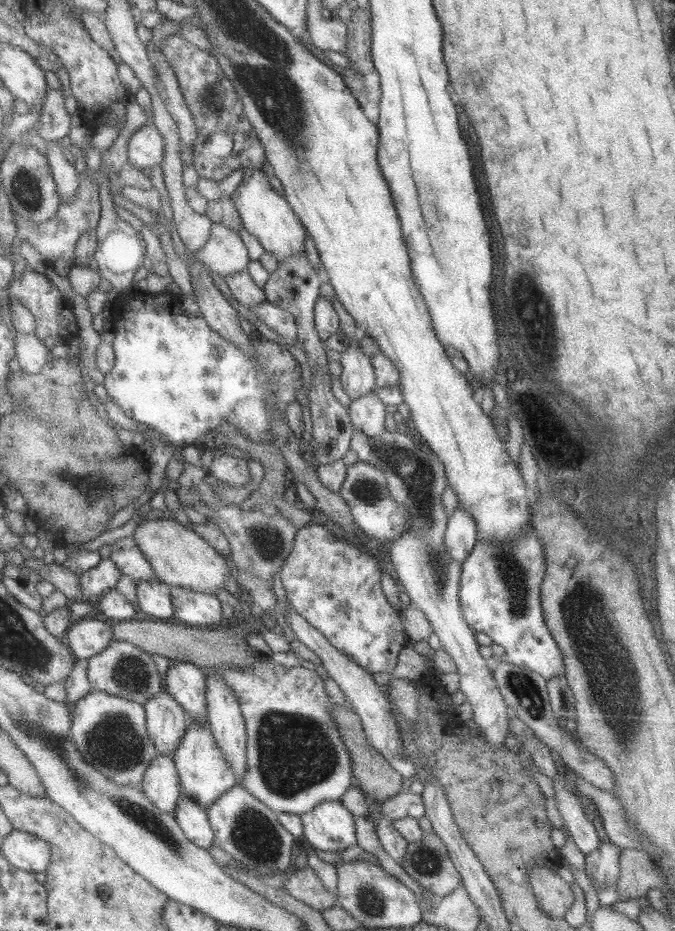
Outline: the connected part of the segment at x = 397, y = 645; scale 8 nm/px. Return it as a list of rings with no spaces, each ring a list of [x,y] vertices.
[[[309,524],[298,530],[293,552],[287,557],[280,572],[289,605],[305,616],[343,654],[350,656],[371,675],[377,672],[392,673],[397,668],[403,648],[413,644],[407,636],[401,612],[389,604],[383,592],[383,571],[379,563],[379,557],[370,547],[355,547],[337,538],[337,534],[331,534],[325,526]]]

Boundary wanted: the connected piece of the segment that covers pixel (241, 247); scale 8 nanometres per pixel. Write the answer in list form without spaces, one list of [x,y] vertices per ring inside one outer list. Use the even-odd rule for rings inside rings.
[[[216,222],[211,230],[209,242],[196,255],[213,273],[223,278],[248,271],[252,262],[239,233],[231,231],[229,226]]]

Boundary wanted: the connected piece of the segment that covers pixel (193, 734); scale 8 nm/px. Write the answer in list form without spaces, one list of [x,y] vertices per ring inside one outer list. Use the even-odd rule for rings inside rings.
[[[194,723],[187,730],[181,746],[175,752],[174,760],[181,776],[184,794],[193,797],[207,810],[238,785],[237,776],[233,772],[234,768],[229,760],[223,756],[219,744],[215,742],[209,724]]]

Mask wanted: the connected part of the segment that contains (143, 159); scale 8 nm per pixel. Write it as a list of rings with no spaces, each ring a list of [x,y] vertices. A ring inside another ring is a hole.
[[[154,124],[142,126],[131,137],[129,160],[139,169],[162,166],[166,153],[165,137]]]

